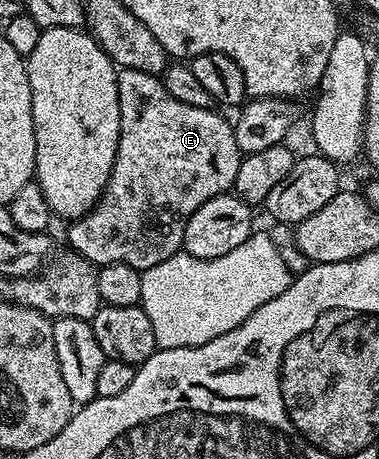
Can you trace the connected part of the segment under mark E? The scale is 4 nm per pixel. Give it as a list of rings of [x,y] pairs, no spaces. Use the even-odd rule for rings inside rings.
[[[118,69],[118,98],[120,99],[120,135],[118,150],[110,178],[98,202],[69,226],[69,248],[101,267],[108,263],[128,263],[139,271],[164,263],[182,249],[184,227],[188,219],[208,199],[231,192],[236,171],[240,171],[243,153],[238,150],[234,126],[213,108],[192,107],[180,103],[176,95],[166,90],[157,76],[144,71]]]

